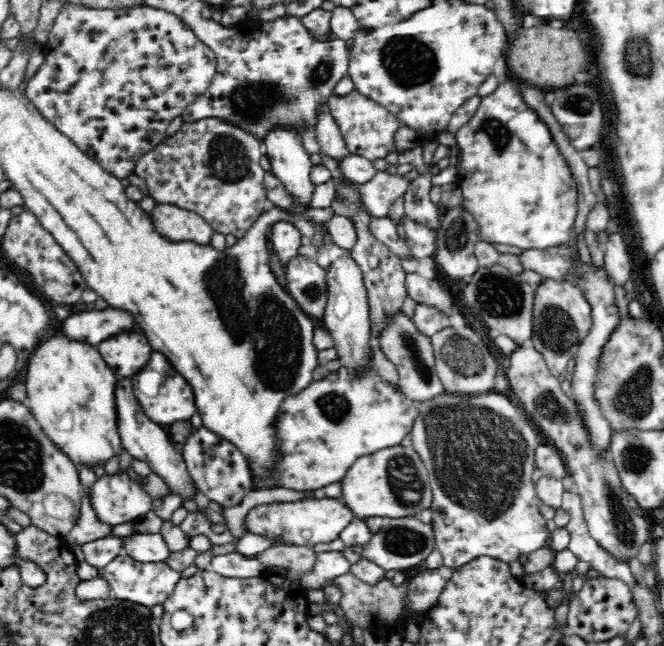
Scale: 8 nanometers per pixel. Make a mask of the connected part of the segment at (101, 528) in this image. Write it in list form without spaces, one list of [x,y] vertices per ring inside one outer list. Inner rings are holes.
[[[85,496],[76,522],[72,524],[72,528],[62,538],[66,539],[67,543],[82,546],[86,542],[106,537],[110,527],[96,519],[96,515],[94,515],[94,511],[92,511],[92,507],[90,507],[90,503]]]

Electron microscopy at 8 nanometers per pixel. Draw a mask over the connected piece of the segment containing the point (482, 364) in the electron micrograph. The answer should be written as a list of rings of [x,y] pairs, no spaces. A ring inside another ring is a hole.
[[[470,326],[444,328],[431,337],[431,344],[434,353],[434,372],[446,392],[476,395],[494,390],[495,372],[500,364]]]

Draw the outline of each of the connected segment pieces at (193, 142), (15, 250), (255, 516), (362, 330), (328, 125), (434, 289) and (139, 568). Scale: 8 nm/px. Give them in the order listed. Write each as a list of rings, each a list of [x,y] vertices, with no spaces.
[[[202,119],[183,124],[174,136],[149,150],[135,164],[133,174],[146,183],[147,193],[156,204],[172,204],[196,212],[214,230],[241,239],[263,214],[267,195],[260,167],[262,142],[242,129],[218,119]]]
[[[24,210],[18,216],[14,216],[2,238],[3,249],[12,262],[30,272],[48,298],[66,304],[82,300],[82,292],[86,287],[82,273],[60,247],[58,241],[39,224],[38,218],[33,213]]]
[[[324,497],[298,498],[298,500],[290,500],[286,502],[262,502],[262,504],[254,504],[244,520],[242,520],[242,528],[250,534],[258,534],[264,536],[276,544],[284,544],[290,546],[313,547],[322,542],[332,542],[339,538],[342,528],[346,528],[346,524],[355,516],[352,511],[344,505],[342,500]]]
[[[343,250],[343,254],[336,260],[332,260],[326,267],[325,280],[329,295],[322,326],[333,341],[332,349],[336,351],[340,368],[344,367],[356,379],[363,379],[369,375],[370,371],[374,371],[373,343],[375,338],[371,321],[371,306],[362,268],[354,260],[350,251]]]
[[[327,108],[321,114],[321,120],[318,121],[315,132],[321,148],[320,152],[332,161],[340,164],[352,156],[338,125],[334,122],[332,115],[328,113]]]
[[[405,274],[404,284],[410,297],[417,303],[433,304],[440,310],[443,308],[450,315],[454,312],[451,295],[440,283],[438,279],[425,278],[420,274]]]
[[[128,554],[116,556],[115,561],[111,561],[100,569],[100,574],[110,583],[113,596],[122,600],[131,600],[147,607],[163,604],[174,592],[181,578],[180,573],[174,570],[167,563],[167,560],[143,563],[133,560]]]

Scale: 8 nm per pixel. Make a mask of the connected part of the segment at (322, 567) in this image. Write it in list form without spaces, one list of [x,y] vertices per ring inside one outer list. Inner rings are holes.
[[[324,551],[317,554],[310,570],[300,574],[305,589],[322,592],[338,576],[351,572],[351,564],[340,551]]]

